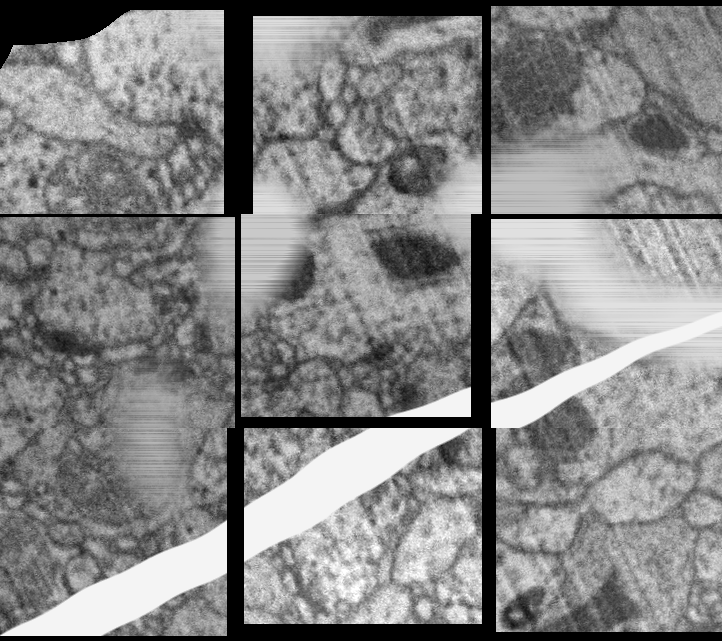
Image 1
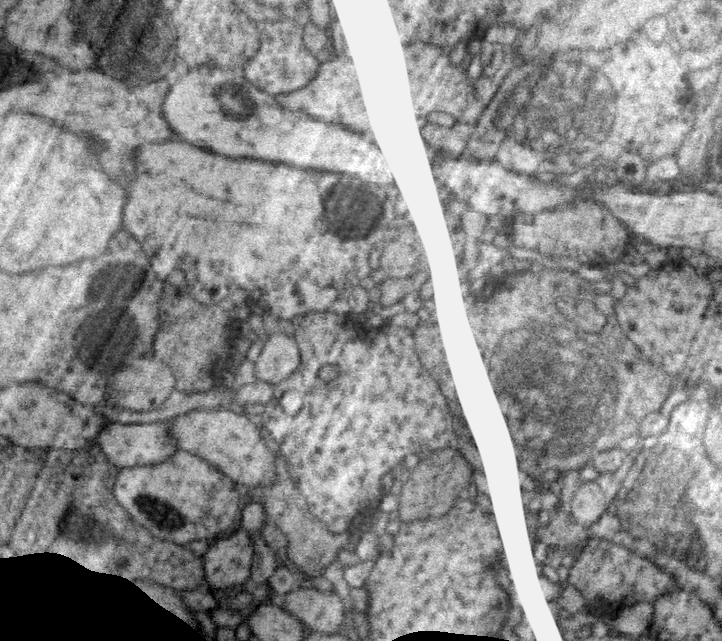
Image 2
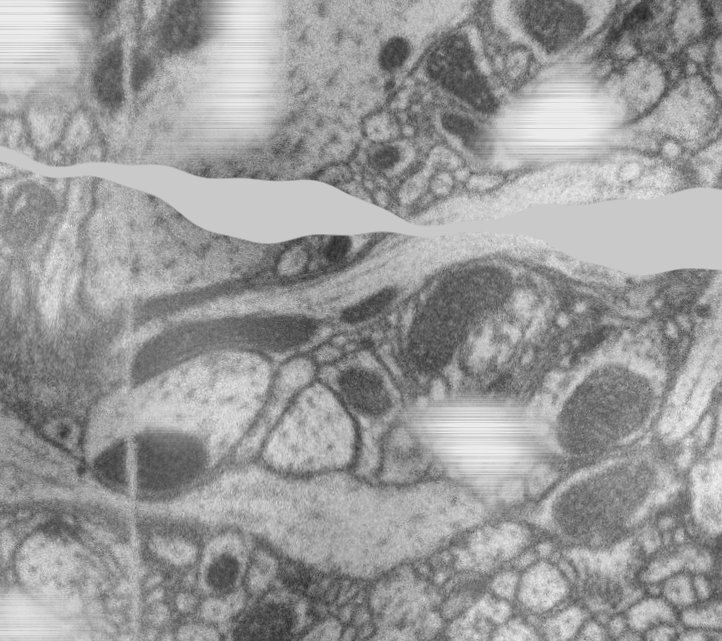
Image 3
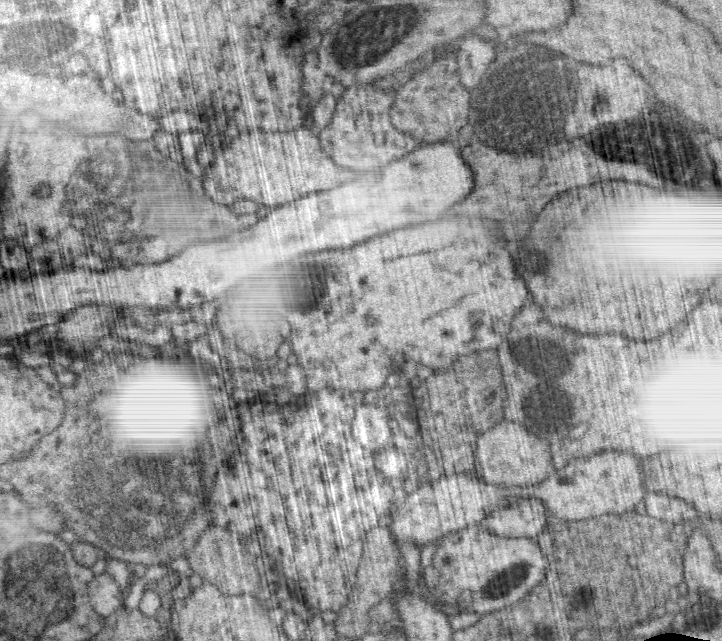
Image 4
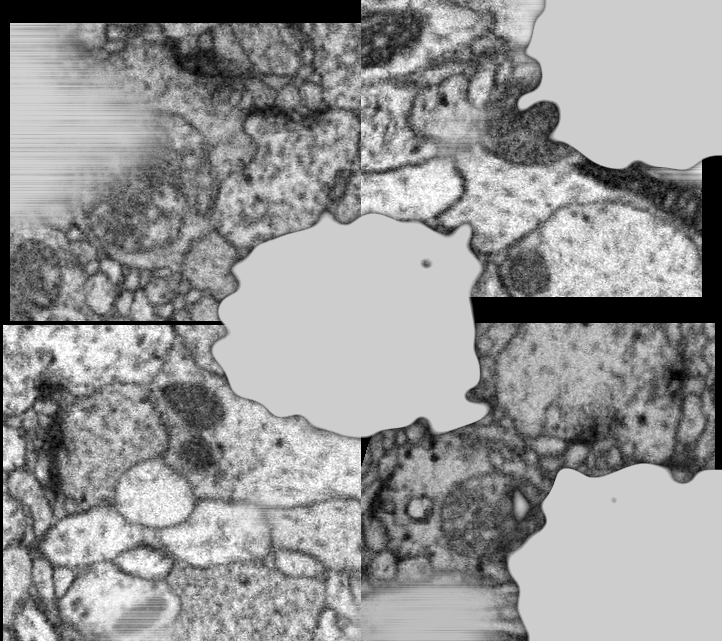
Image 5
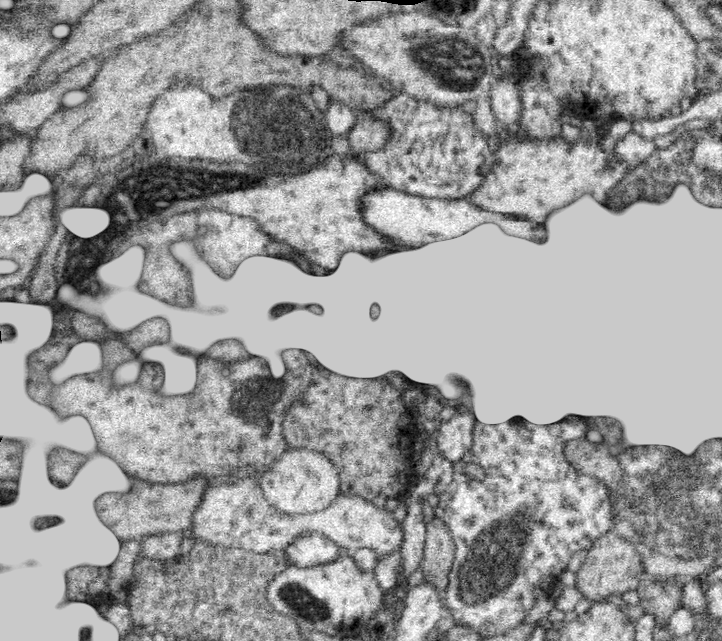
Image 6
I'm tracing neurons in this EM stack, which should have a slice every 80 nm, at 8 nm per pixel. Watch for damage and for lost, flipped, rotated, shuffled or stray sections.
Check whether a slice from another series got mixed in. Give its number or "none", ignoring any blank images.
3

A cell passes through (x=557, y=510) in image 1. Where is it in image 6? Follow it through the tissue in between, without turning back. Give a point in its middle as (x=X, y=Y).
(x=314, y=550)

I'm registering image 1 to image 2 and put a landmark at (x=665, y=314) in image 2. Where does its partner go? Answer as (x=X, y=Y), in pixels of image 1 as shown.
(x=10, y=402)

